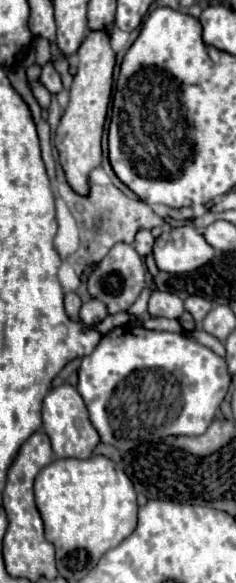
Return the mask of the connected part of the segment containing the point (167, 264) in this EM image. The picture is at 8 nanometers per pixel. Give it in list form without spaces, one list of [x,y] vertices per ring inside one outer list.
[[[190,225],[166,229],[154,243],[154,259],[160,271],[180,275],[206,265],[214,249]]]

